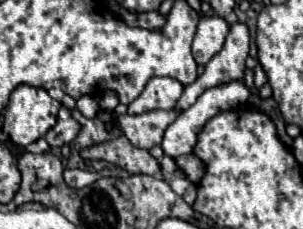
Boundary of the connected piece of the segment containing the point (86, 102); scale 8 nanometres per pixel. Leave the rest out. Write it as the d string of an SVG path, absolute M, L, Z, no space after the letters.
M84 95L84 97L80 97L80 99L78 99L76 109L78 109L84 117L94 119L94 117L96 117L96 113L98 113L98 101L96 101L94 97L90 97L90 95Z

